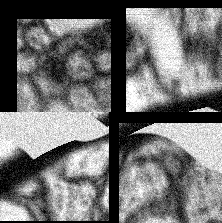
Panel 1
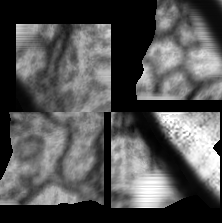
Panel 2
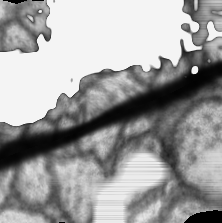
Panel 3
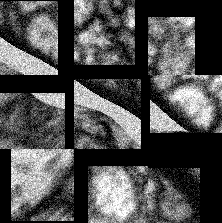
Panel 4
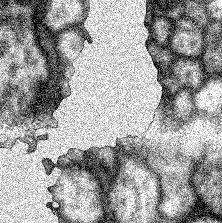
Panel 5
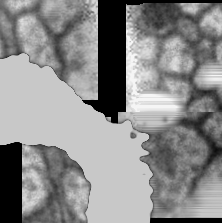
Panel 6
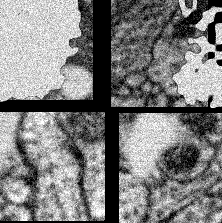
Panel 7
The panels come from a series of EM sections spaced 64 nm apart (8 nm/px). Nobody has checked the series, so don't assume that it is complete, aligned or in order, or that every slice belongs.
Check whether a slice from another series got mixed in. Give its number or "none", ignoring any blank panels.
7

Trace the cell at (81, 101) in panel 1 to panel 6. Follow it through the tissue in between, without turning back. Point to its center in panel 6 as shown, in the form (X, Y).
(176, 91)

